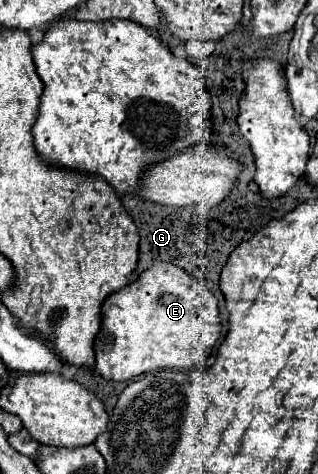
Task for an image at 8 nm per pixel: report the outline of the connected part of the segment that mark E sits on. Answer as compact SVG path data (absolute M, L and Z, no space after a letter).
M155 263L137 281L113 293L103 303L103 325L95 339L95 369L111 381L129 381L137 375L159 369L189 369L209 359L211 349L221 333L221 317L215 295L171 263Z

